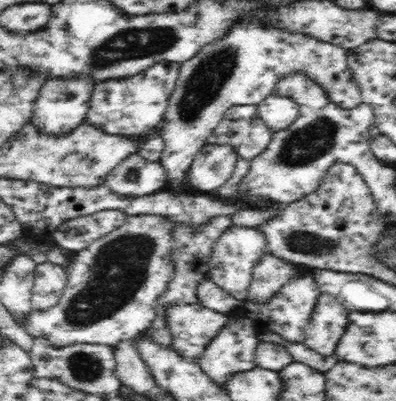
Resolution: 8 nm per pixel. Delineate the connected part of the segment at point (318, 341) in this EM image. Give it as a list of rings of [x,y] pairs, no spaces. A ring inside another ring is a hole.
[[[322,293],[312,311],[304,344],[324,355],[334,355],[340,337],[348,328],[349,310],[331,295]]]

